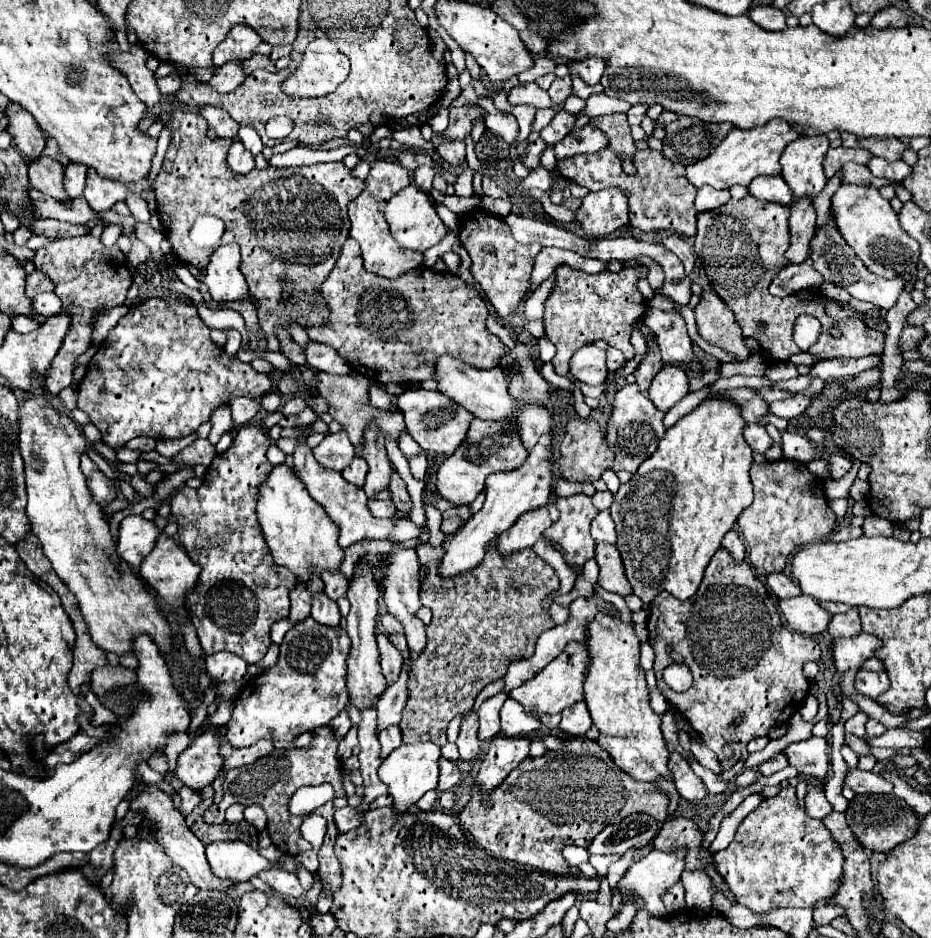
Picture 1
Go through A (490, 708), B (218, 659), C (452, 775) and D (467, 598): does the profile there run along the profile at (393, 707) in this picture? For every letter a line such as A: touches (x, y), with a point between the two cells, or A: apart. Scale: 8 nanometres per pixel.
A: apart
B: apart
C: apart
D: touches (407, 694)

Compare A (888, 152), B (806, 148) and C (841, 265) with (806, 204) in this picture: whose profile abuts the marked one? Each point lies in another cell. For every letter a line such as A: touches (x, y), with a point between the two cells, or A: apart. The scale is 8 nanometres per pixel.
A: apart
B: touches (804, 196)
C: touches (810, 241)

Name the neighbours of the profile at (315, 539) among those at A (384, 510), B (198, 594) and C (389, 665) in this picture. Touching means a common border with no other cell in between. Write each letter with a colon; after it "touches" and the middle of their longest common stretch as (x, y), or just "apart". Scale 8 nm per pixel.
A: apart
B: touches (263, 534)
C: apart

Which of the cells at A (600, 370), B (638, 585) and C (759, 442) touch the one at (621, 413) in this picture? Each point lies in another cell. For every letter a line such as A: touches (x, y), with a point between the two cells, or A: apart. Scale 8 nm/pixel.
A: apart
B: touches (652, 453)
C: apart

